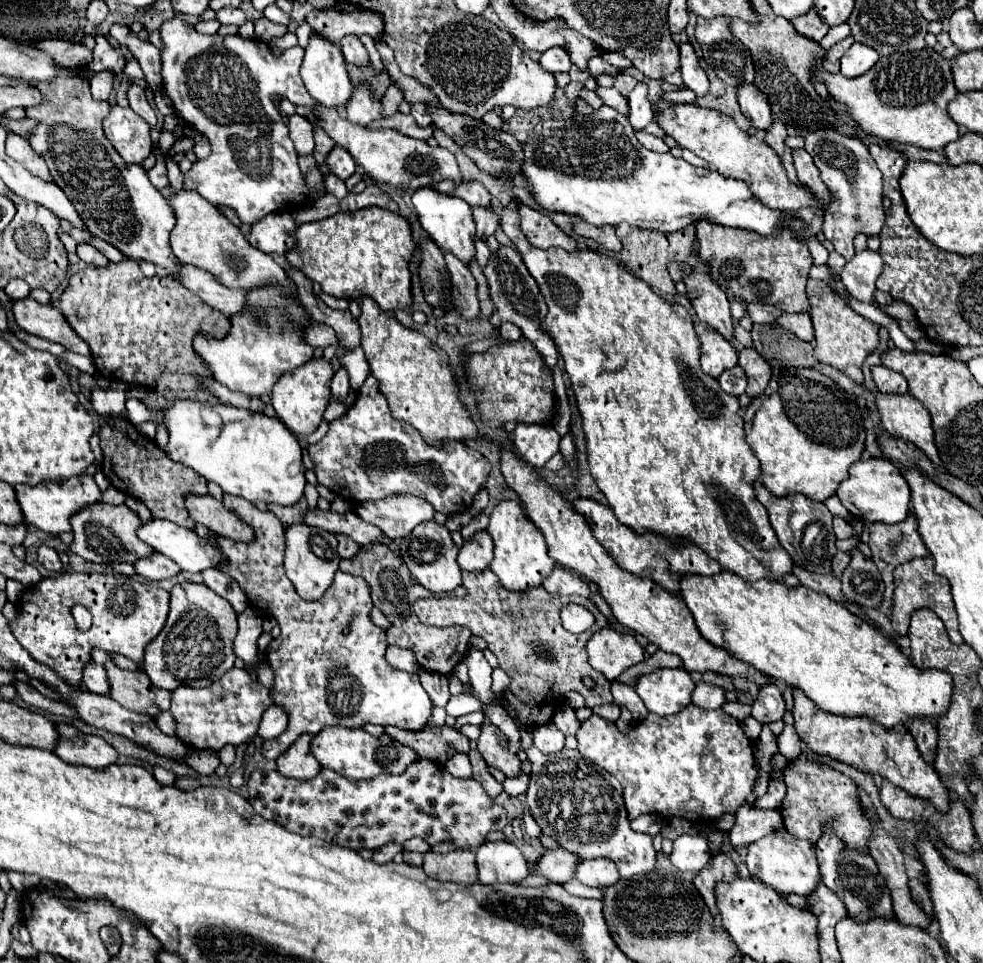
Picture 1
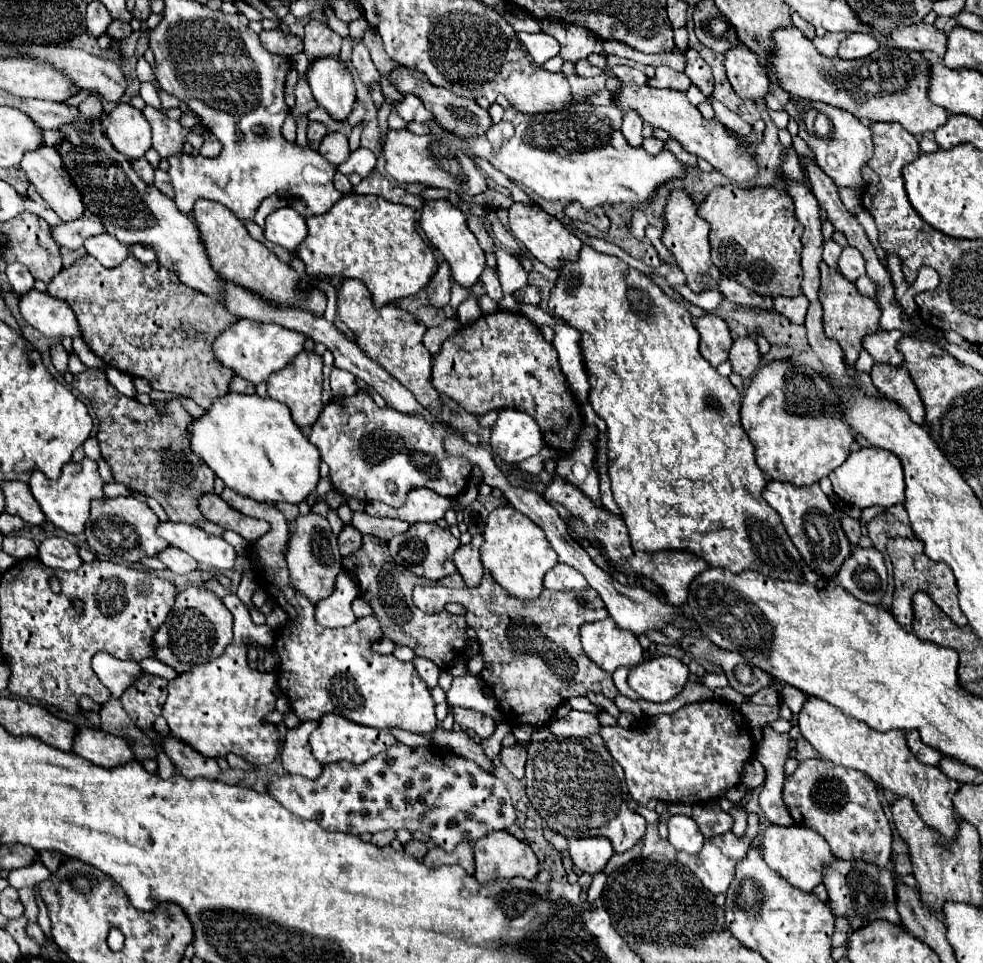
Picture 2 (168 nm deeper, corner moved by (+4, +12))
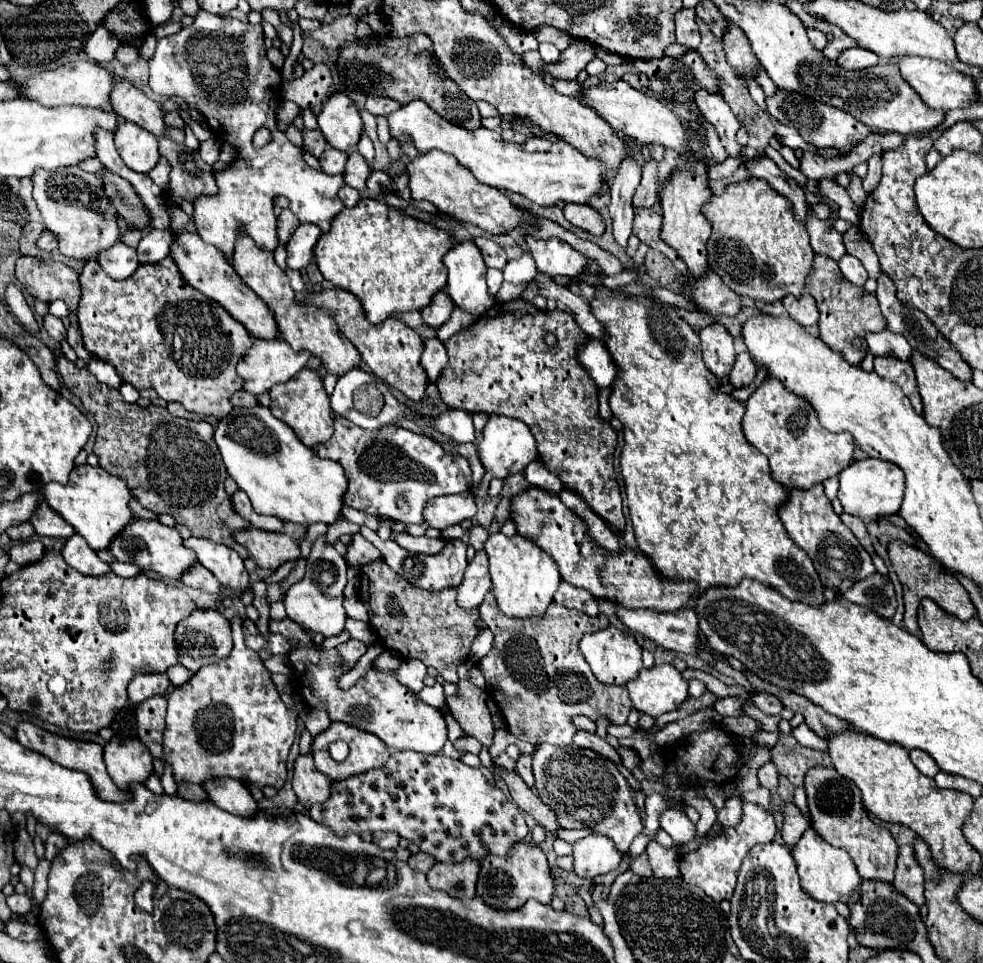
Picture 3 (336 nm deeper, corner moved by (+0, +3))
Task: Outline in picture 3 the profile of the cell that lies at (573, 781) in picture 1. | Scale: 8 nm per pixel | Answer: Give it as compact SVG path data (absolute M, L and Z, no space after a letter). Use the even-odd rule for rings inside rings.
M541 744L533 754L533 774L541 800L557 812L557 824L561 824L563 830L589 828L591 832L605 834L615 842L621 854L625 854L631 842L643 832L643 822L631 796L631 788L617 764L605 760L605 756L597 756L597 752L575 744Z

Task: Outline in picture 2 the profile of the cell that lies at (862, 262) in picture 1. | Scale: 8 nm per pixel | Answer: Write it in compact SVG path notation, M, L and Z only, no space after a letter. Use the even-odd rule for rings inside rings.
M855 247L843 249L839 257L839 271L851 281L857 281L857 277L865 275L865 261L861 259L861 253Z

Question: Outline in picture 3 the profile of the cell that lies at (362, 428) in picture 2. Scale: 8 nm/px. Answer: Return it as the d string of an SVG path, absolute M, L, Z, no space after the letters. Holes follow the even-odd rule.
M337 414L333 416L333 424L333 436L327 442L321 442L315 450L317 456L335 460L343 466L349 482L345 492L345 504L355 510L371 516L391 518L397 522L419 524L423 520L421 510L429 498L443 494L461 494L471 488L471 468L467 458L445 452L435 440L429 440L427 436L409 432L395 424L369 432L357 428L351 420L345 420L345 416ZM397 494L405 496L411 508L407 514L401 514L397 510Z

